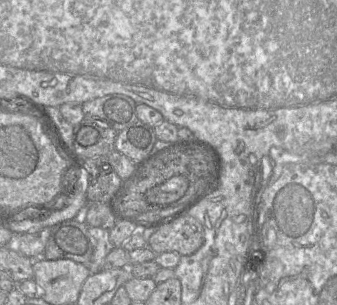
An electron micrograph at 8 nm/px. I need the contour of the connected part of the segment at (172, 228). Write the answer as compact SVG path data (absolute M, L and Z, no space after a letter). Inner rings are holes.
M189 214L163 225L148 236L147 246L156 254L176 252L190 255L203 244L204 234L200 222Z

